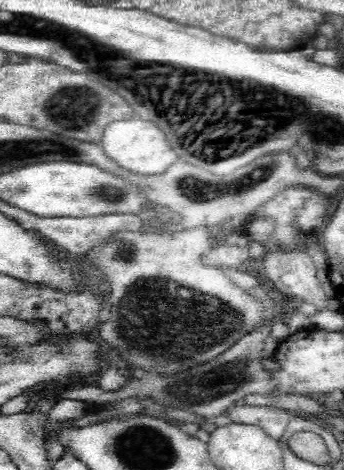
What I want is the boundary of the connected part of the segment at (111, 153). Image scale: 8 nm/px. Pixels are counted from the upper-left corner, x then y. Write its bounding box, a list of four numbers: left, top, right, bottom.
[99,116,178,176]

